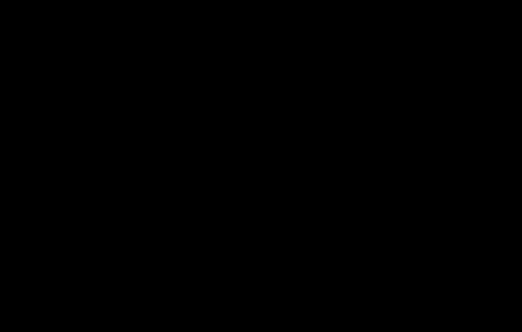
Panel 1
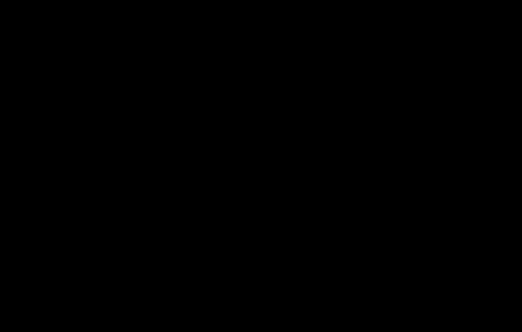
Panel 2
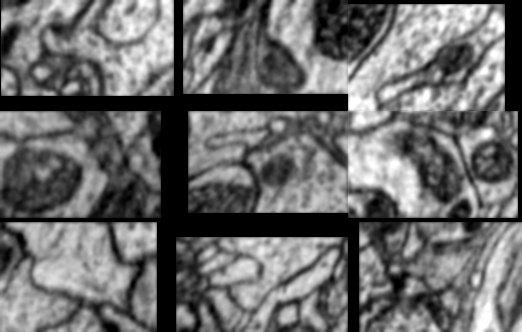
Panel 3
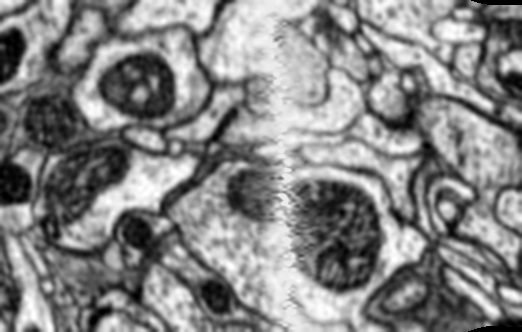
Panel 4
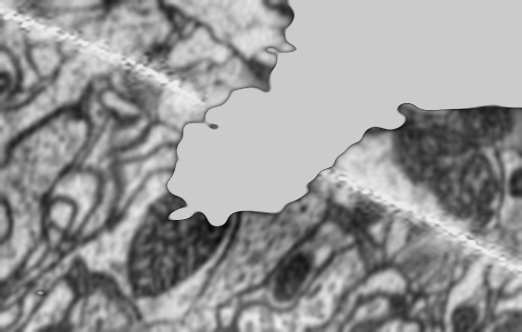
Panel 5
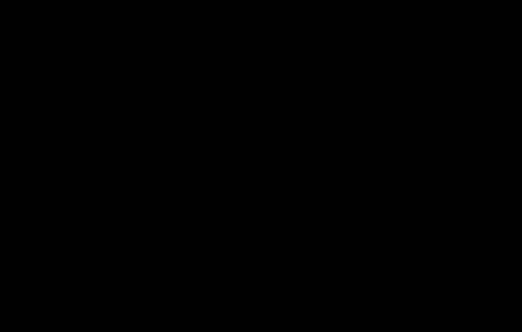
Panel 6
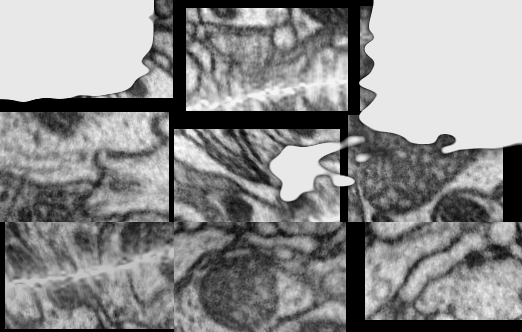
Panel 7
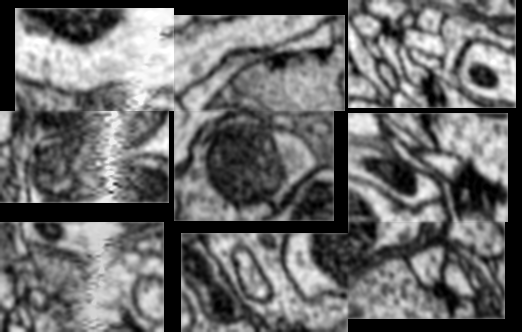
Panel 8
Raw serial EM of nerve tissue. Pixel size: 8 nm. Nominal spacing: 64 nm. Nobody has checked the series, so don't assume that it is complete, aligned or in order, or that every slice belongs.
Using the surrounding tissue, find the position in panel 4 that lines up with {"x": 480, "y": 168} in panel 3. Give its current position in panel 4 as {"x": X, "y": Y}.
{"x": 29, "y": 189}

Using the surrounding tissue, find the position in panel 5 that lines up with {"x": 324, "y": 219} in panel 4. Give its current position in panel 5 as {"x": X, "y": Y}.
{"x": 197, "y": 224}

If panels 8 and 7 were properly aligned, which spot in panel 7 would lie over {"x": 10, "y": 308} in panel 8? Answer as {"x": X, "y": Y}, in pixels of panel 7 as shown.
{"x": 194, "y": 85}

